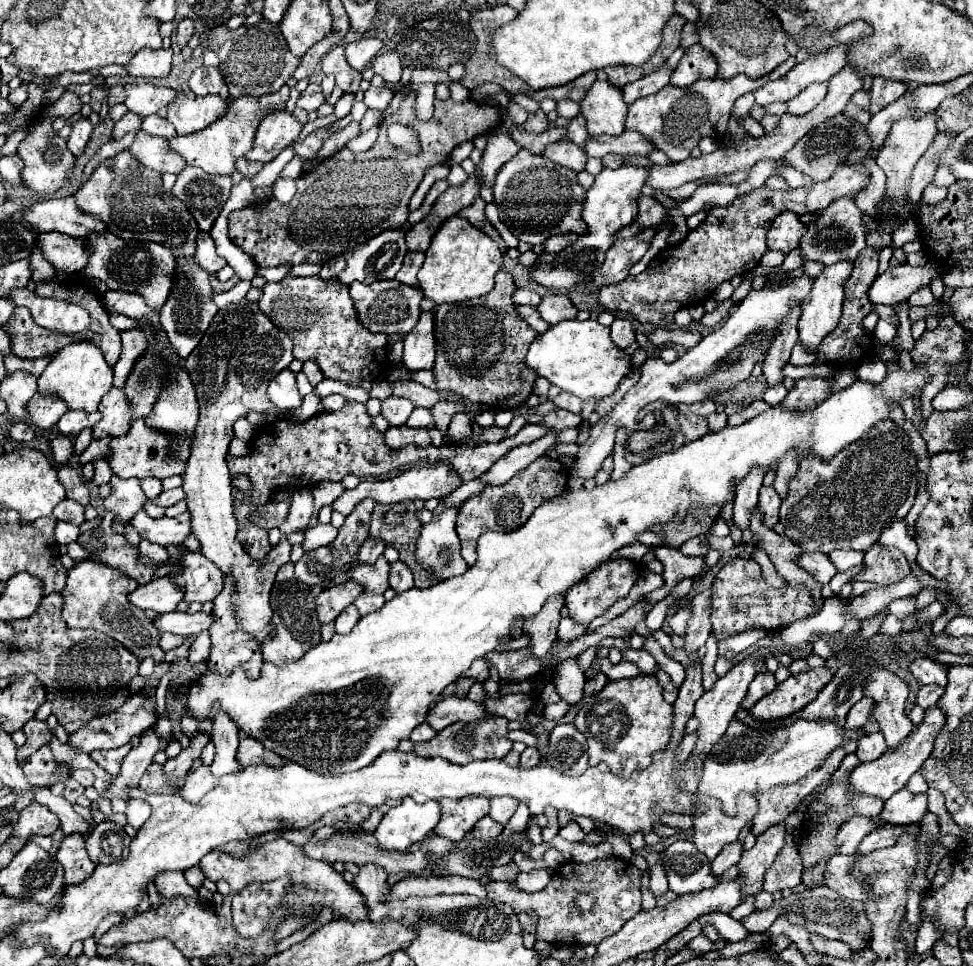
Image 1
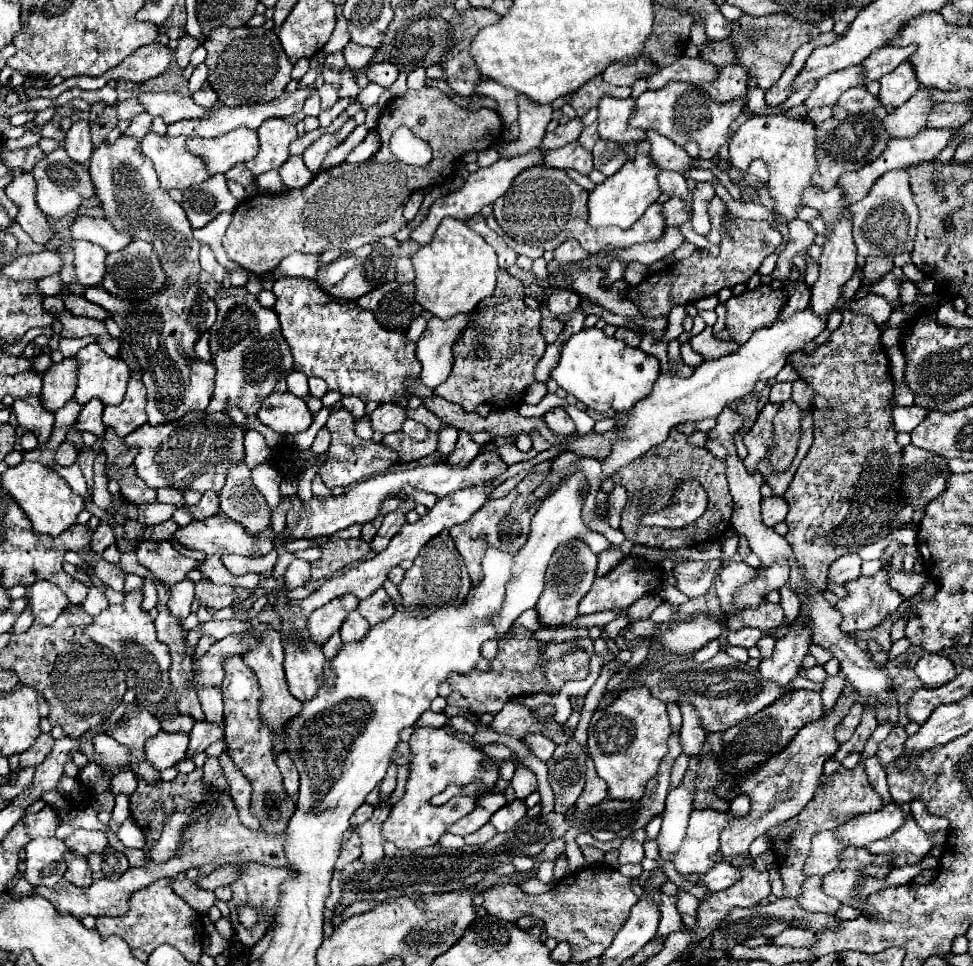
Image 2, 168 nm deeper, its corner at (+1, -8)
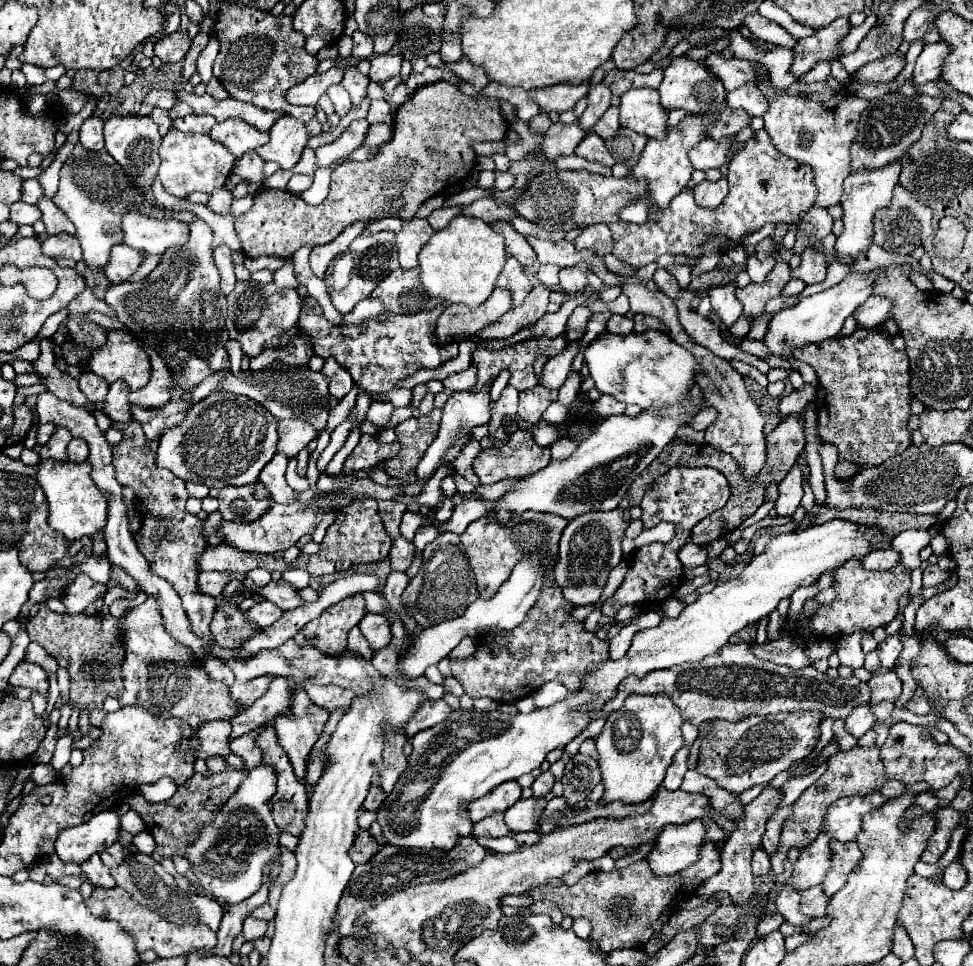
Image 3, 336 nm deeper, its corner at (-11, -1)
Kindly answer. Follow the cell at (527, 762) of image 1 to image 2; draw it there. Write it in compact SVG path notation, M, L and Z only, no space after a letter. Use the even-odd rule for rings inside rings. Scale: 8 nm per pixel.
M518 765L516 775L514 775L514 779L510 781L510 785L512 785L514 791L516 791L516 799L526 799L530 793L538 791L536 775L534 775L528 767L524 767L524 765Z

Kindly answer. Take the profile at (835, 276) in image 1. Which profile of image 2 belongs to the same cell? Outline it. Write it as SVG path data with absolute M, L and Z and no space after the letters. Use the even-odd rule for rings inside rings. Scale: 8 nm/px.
M810 187L808 191L804 191L804 201L806 201L806 205L818 209L822 213L824 223L826 223L826 243L824 243L824 251L822 251L820 261L818 261L820 277L812 287L812 299L810 299L810 307L816 313L824 315L824 313L832 313L836 309L836 301L840 297L842 285L856 271L856 245L852 239L852 217L848 211L848 203L844 201L844 191L840 187L826 191L826 193Z

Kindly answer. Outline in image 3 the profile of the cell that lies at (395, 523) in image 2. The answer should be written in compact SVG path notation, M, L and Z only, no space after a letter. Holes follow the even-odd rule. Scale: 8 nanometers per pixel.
M484 388L482 392L470 392L470 390L466 390L466 392L454 392L452 398L444 406L444 416L442 416L442 422L440 422L438 436L436 436L436 440L432 442L432 446L428 448L428 452L424 454L422 462L416 468L418 480L422 484L426 484L430 480L430 476L438 470L438 466L440 466L446 450L452 448L460 438L470 436L472 434L472 428L482 426L488 420L490 420L490 394L488 394L488 388Z

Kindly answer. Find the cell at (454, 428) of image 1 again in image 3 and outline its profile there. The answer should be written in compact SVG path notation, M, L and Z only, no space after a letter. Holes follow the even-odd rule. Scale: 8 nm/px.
M472 438L462 450L460 450L460 454L456 456L456 460L452 462L452 468L458 472L458 474L462 474L462 476L466 476L472 484L480 484L480 480L472 474L472 462L474 462L474 458L480 454L480 450L482 450L482 446L480 446L480 442L476 440L476 438Z

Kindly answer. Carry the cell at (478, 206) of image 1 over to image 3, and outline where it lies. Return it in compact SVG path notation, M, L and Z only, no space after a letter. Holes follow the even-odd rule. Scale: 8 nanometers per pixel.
M492 222L490 226L506 238L508 256L516 258L522 266L530 266L536 262L536 254L532 250L532 246L528 244L528 240L524 236L520 236L508 222Z

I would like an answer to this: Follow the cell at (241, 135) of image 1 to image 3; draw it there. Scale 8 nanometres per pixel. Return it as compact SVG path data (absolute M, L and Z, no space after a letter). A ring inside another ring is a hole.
M224 120L218 122L212 132L212 140L224 144L236 158L242 154L256 150L258 146L268 144L268 132L260 132L258 128L252 128L250 124L244 124L242 120Z

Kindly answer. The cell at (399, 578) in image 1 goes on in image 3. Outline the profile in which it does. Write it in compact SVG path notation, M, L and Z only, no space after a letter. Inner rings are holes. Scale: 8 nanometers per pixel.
M404 536L396 538L390 548L390 560L392 560L392 570L406 572L414 560L414 544L408 542Z

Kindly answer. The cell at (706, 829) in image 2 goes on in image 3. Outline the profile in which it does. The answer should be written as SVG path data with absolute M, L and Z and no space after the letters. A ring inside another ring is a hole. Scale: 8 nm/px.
M690 820L682 826L666 826L648 854L648 864L656 876L676 874L698 862L700 846L706 842L706 824Z

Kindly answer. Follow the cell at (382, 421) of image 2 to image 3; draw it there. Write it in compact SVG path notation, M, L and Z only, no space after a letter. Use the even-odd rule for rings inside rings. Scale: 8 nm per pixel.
M372 402L370 410L366 414L366 420L370 420L372 424L376 424L378 428L384 428L390 422L390 416L394 412L394 404L392 402Z

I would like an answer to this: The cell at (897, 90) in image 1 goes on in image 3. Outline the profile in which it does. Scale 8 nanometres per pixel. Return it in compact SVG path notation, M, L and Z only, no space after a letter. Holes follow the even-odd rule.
M944 42L926 44L922 54L916 60L916 66L914 66L914 74L912 74L914 84L924 86L926 82L940 78L940 68L942 68L948 52L950 52L950 48Z

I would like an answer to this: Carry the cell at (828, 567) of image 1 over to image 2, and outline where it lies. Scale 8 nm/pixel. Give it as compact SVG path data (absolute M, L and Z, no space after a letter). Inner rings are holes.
M844 555L844 557L836 559L836 563L832 563L832 567L828 571L828 581L838 583L838 585L852 581L862 575L860 565L862 565L862 559L858 555Z

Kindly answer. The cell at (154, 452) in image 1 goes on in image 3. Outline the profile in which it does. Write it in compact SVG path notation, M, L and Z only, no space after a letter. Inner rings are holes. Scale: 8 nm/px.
M214 392L208 398L196 402L186 412L186 418L178 426L174 426L162 434L158 450L156 450L156 466L168 468L184 482L202 482L208 488L220 490L228 484L248 486L258 480L260 470L276 454L276 442L278 442L276 424L278 424L278 420L252 398L238 396L232 392Z

